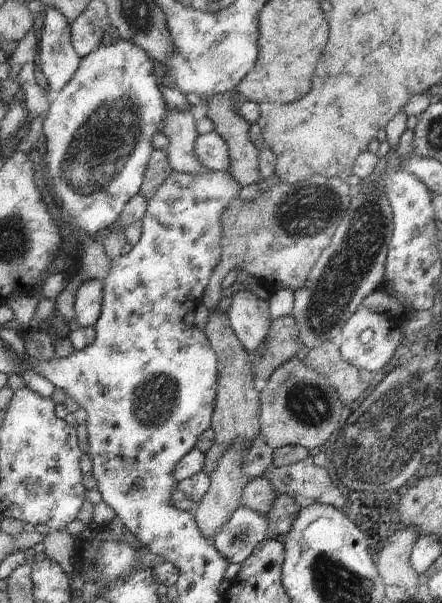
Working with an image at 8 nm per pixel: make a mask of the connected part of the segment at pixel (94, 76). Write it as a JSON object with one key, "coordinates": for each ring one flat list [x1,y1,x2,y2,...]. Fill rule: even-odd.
{"coordinates":[[117,41,101,44,83,58,80,70,69,85,52,97,51,109,43,128,46,137,46,174,50,191,58,200,61,217,71,229,94,236,111,227,123,213,125,205,141,191,145,171,153,153,153,135,161,132,169,108,157,85,153,59,135,42]]}

